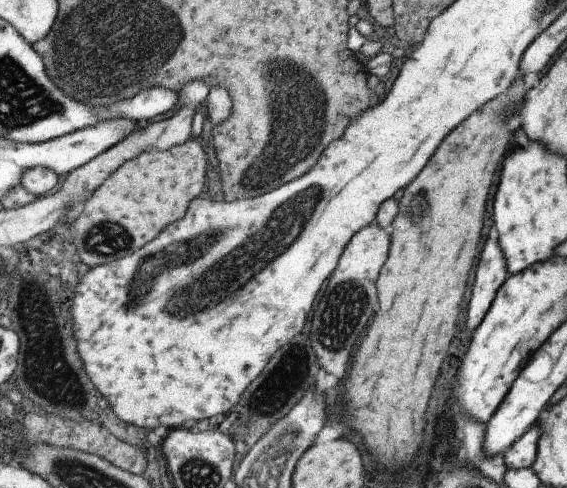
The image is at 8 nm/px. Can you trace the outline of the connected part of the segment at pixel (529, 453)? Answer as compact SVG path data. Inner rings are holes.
M533 424L511 447L503 452L506 469L525 469L532 467L537 457L539 425Z

